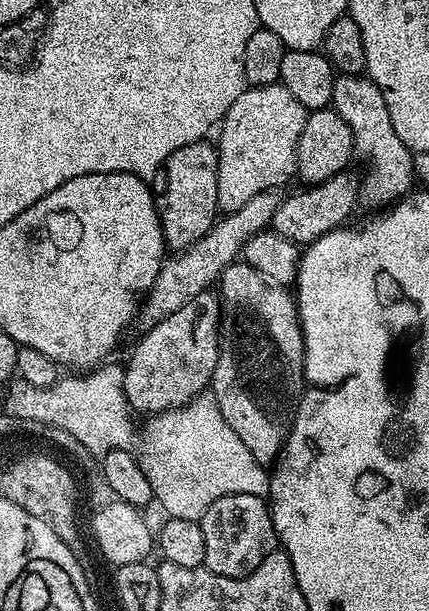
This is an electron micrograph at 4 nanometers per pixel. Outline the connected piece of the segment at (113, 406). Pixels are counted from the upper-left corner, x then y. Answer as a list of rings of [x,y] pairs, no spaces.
[[[105,363],[83,374],[68,374],[48,388],[30,388],[23,382],[7,385],[3,411],[28,424],[47,424],[72,434],[95,458],[102,458],[116,448],[131,449],[132,420],[124,396],[124,370],[118,363]]]

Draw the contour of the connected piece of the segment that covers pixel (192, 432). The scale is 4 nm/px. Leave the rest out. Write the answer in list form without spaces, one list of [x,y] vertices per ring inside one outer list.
[[[201,394],[193,398],[189,404],[149,415],[145,420],[148,421],[140,432],[140,452],[138,451],[140,468],[150,482],[155,503],[160,503],[168,511],[169,517],[199,521],[200,516],[206,514],[206,510],[210,510],[210,505],[218,502],[218,498],[226,494],[254,494],[267,497],[270,476],[265,465],[259,464],[254,454],[246,450],[242,438],[238,438],[238,434],[234,434],[234,430],[226,426],[226,418],[222,418],[211,395]]]

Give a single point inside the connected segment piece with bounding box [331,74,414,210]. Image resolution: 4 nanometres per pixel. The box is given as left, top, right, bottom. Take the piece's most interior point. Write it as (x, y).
(388, 177)

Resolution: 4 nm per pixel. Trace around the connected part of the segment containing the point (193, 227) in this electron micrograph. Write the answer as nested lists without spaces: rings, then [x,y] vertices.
[[[207,139],[198,142],[190,142],[190,146],[182,146],[170,154],[170,158],[164,163],[162,177],[164,176],[164,197],[158,200],[158,211],[160,213],[160,225],[164,235],[165,245],[169,249],[179,250],[188,248],[202,234],[206,234],[218,219],[218,158],[220,153],[215,143],[208,144]]]

